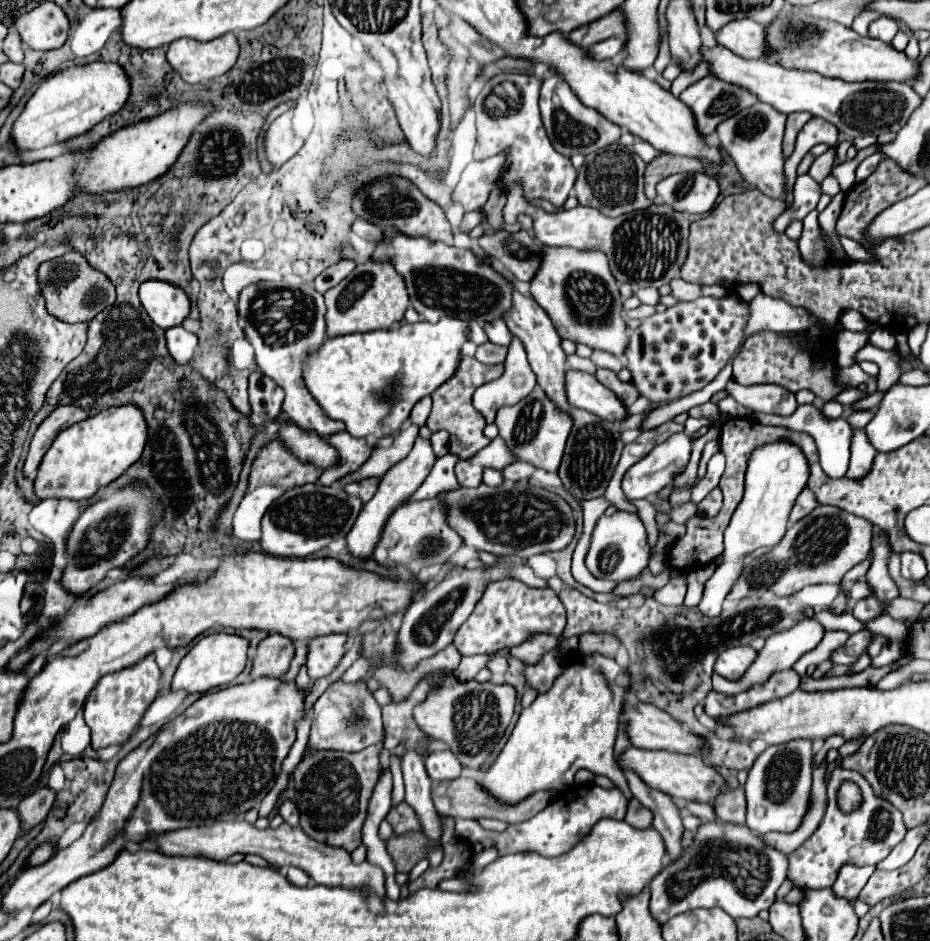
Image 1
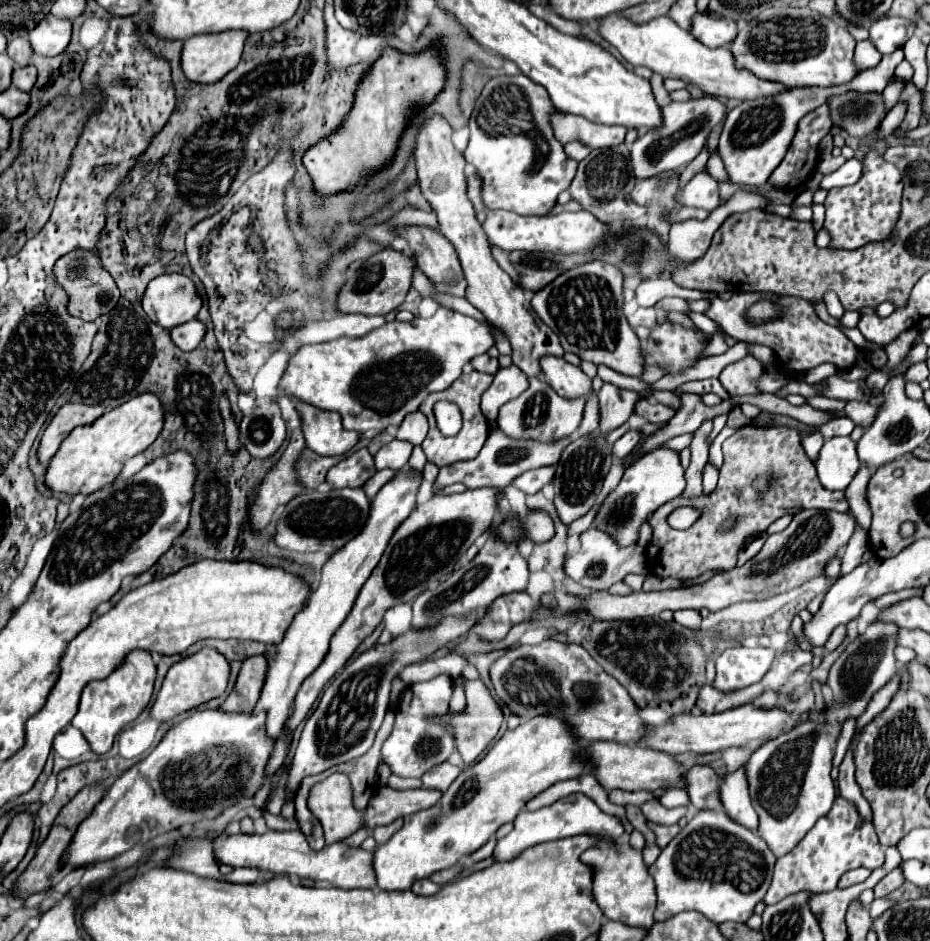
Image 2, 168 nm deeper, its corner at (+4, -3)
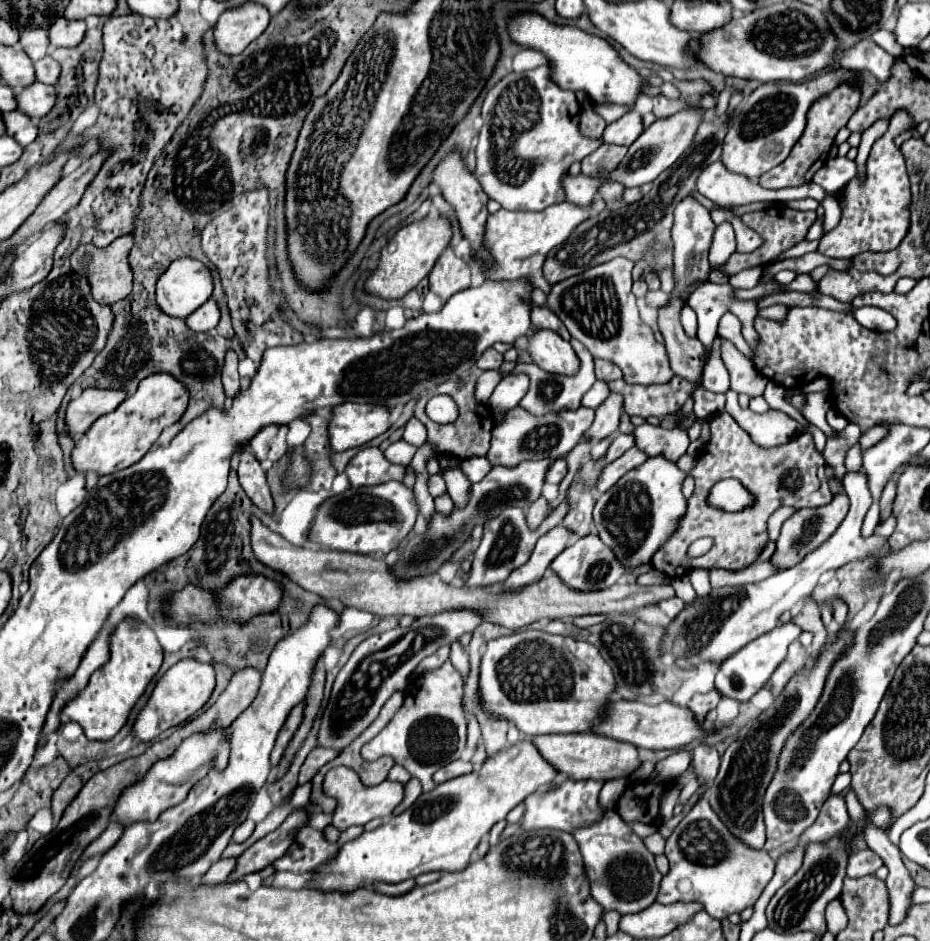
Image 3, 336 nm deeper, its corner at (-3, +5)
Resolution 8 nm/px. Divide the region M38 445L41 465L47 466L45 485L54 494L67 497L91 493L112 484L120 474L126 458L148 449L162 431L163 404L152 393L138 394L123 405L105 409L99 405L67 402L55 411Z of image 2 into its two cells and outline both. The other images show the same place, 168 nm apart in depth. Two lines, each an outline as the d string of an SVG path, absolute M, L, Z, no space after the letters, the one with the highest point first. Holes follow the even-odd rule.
M152 393L138 394L123 405L105 410L96 421L75 427L62 441L47 466L45 485L54 494L67 497L91 493L112 484L120 474L126 458L148 449L162 431L163 404Z
M67 402L52 417L38 445L36 453L41 465L48 466L62 441L78 426L88 425L105 413L105 407L87 405L79 402Z

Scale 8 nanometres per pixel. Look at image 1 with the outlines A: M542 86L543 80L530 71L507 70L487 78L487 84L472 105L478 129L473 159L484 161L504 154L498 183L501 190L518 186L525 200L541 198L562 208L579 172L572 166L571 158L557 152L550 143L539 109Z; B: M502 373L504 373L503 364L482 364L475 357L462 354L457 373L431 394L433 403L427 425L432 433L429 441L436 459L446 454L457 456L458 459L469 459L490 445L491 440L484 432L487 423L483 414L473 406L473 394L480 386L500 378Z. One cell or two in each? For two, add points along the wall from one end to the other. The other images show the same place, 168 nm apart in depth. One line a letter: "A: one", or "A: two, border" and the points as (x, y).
A: one
B: two, border (432, 433), (439, 429), (444, 429), (448, 433), (447, 450), (449, 453)

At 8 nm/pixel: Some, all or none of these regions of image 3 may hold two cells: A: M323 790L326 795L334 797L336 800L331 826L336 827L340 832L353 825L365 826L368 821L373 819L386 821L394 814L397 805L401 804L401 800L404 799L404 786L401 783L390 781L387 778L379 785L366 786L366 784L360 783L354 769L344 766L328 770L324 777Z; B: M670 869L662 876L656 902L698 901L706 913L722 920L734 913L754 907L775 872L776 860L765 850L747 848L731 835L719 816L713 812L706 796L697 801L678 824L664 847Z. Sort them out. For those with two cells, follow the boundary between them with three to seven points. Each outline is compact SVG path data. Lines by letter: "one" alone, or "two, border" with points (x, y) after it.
A: one
B: one

